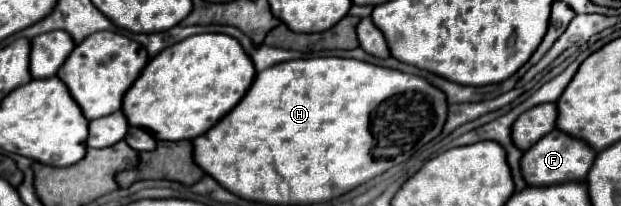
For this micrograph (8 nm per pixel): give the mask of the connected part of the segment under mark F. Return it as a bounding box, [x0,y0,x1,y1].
[520,128,596,186]

